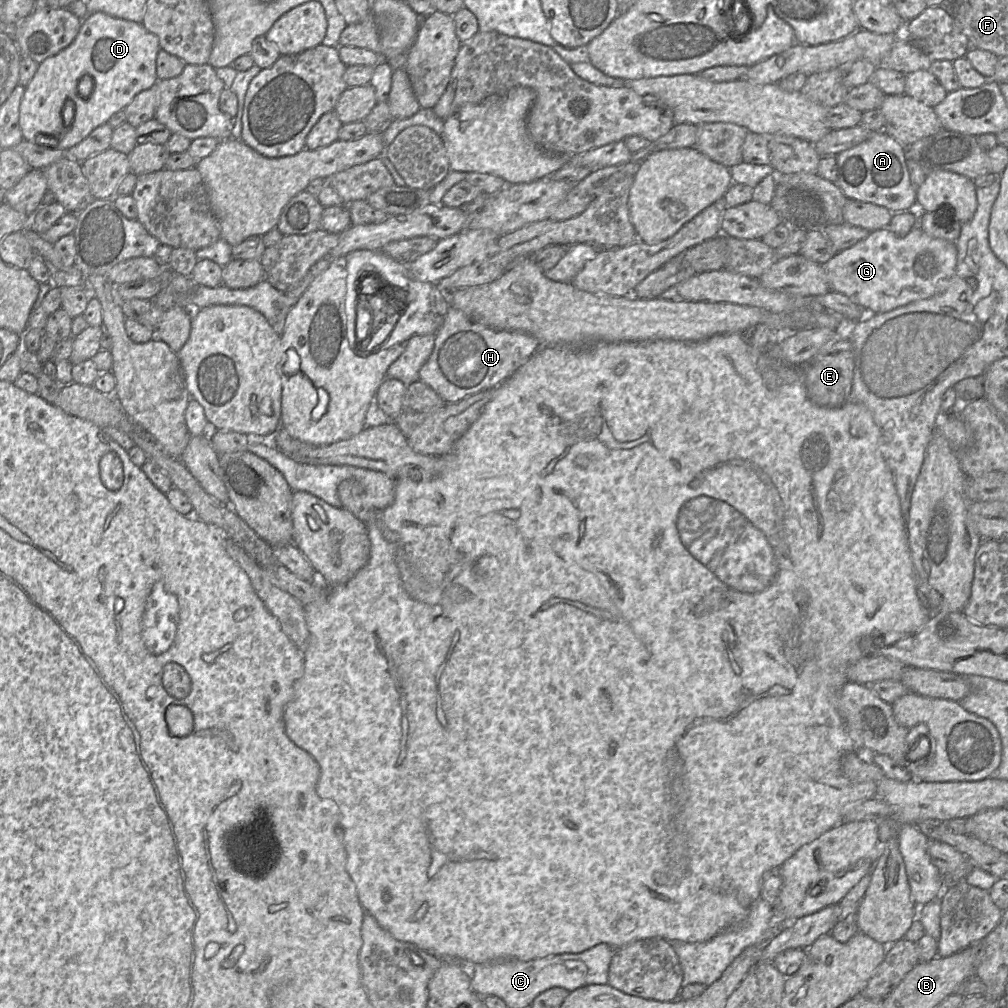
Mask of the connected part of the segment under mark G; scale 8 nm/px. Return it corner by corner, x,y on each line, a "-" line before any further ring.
918,226
903,237
886,227
837,252
823,266
832,291
848,296
868,313
882,313
945,290
955,273
956,261
954,242
932,238

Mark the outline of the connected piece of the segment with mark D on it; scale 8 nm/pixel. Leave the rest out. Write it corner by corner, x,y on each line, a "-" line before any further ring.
87,11
86,18
81,20
81,28
74,41
68,47
61,50
58,54
48,57
41,62
34,77
25,87
25,92
19,109
19,125
23,138
29,142
35,143
35,138
38,134
48,135
48,138
49,136
54,136
58,138
58,145
56,147
47,148
68,150
84,140
98,126
106,124
111,116
116,112
124,110
138,93
150,89
158,82
156,73
156,59
158,52
160,51
160,44
156,35
147,31
141,23
115,18
103,12
88,14

